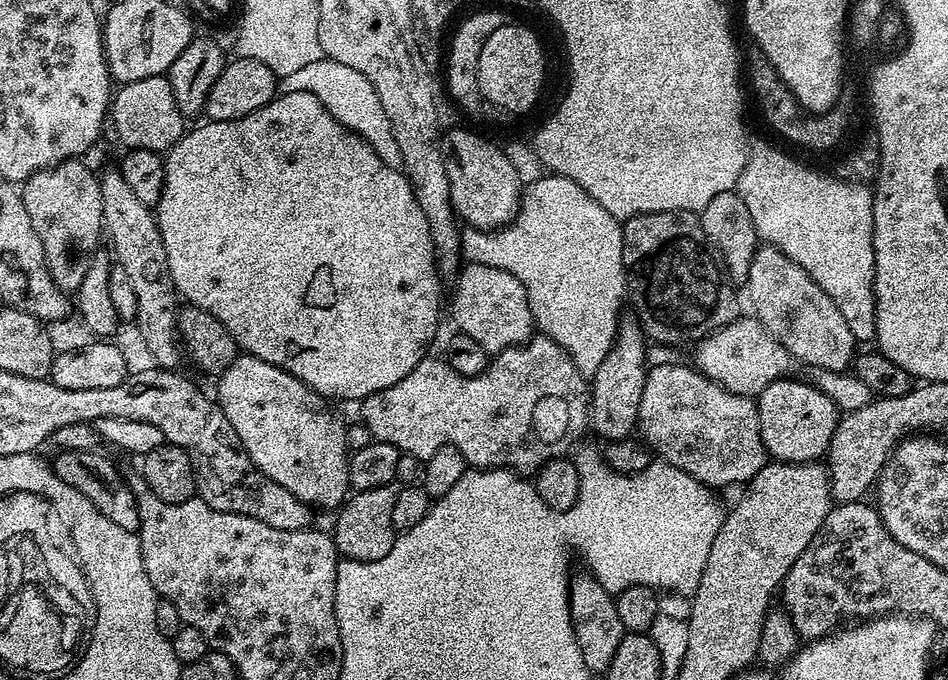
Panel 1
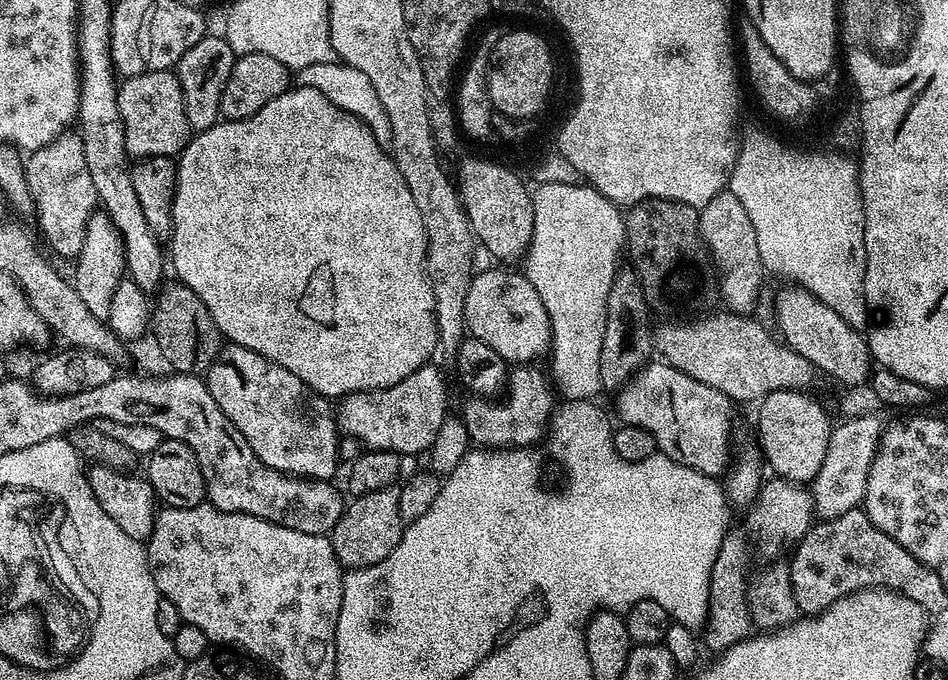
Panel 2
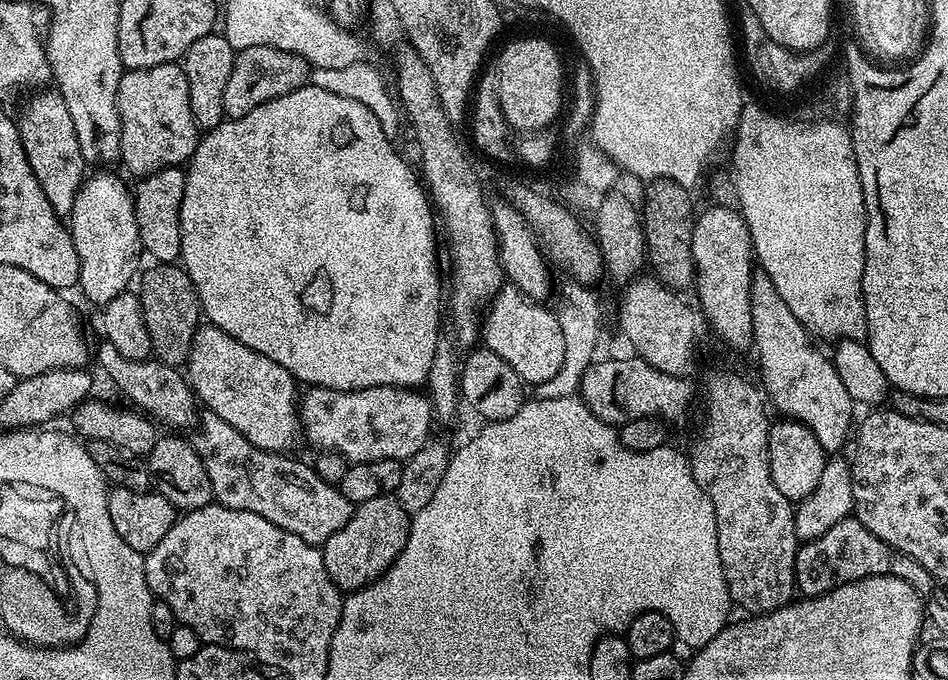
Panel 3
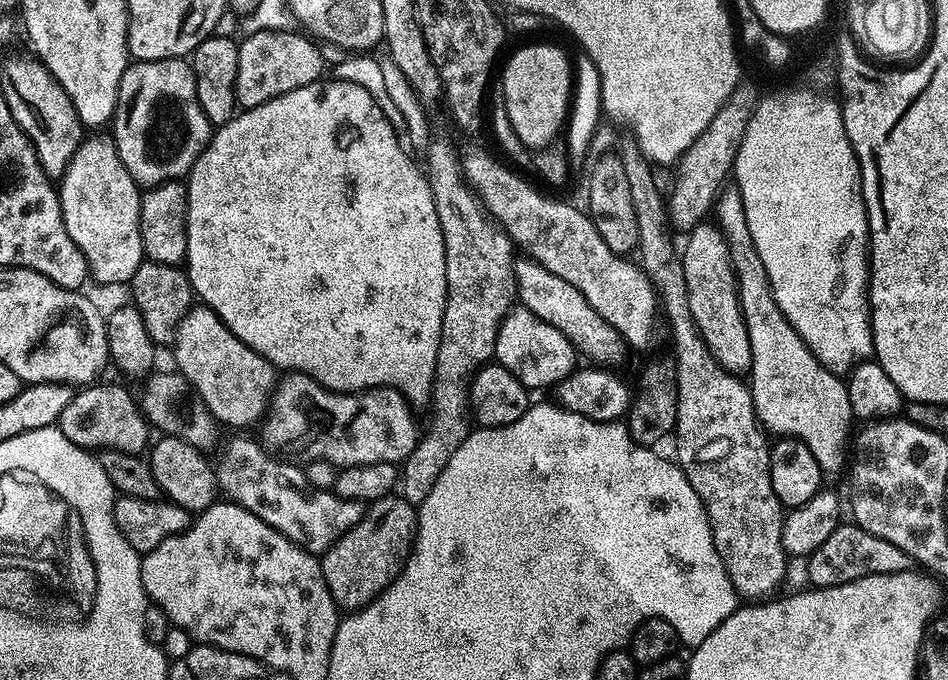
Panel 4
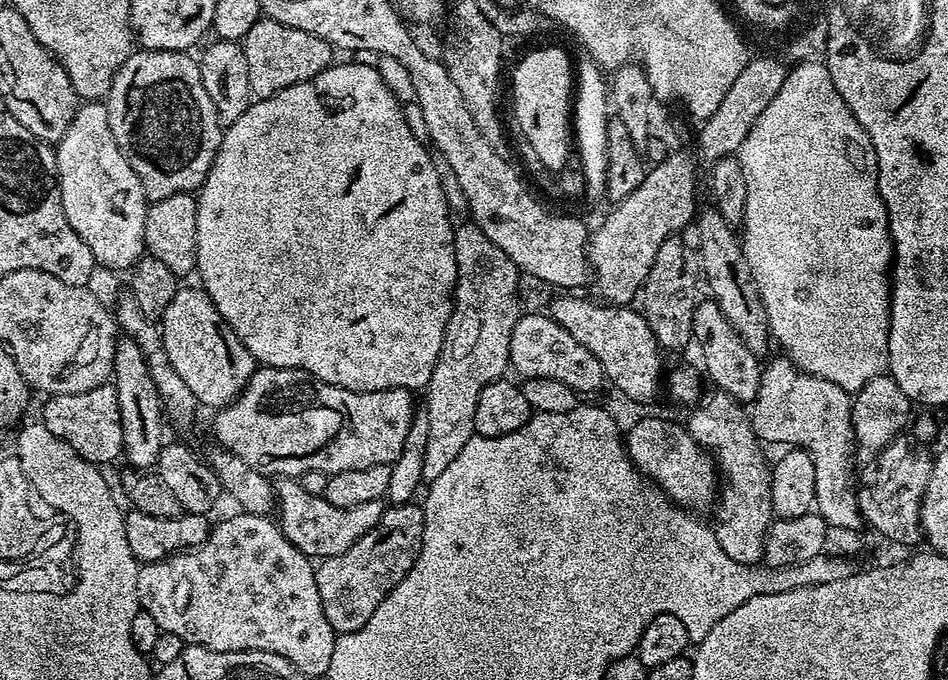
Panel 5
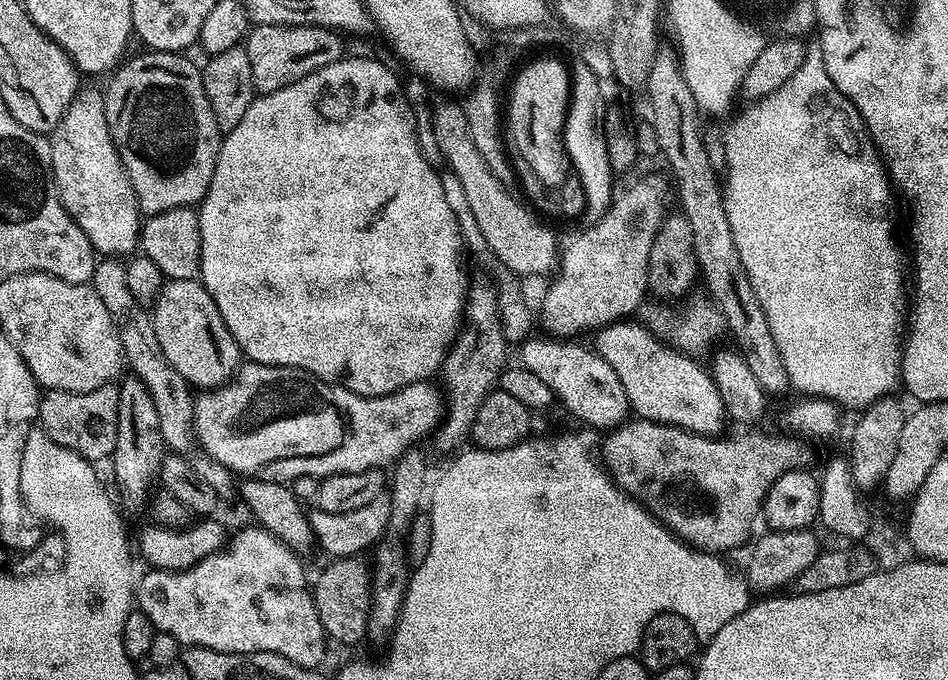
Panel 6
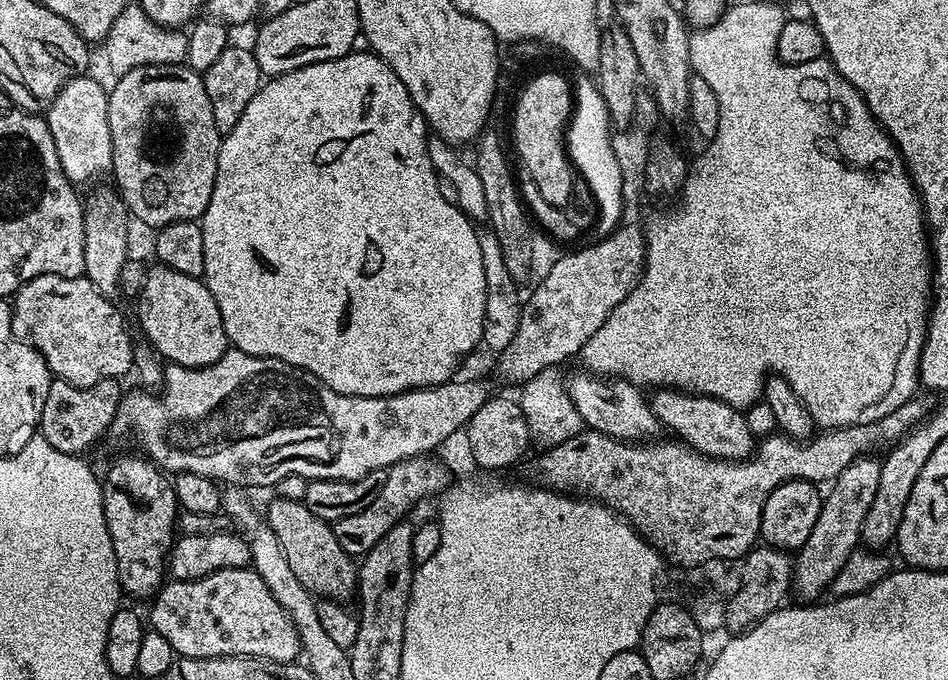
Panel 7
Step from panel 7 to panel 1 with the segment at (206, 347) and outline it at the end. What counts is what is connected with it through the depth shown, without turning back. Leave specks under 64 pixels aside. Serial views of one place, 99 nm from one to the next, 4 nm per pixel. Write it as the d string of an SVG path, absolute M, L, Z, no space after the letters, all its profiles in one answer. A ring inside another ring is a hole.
M247 354L237 355L218 377L220 385L217 386L215 395L218 397L220 409L226 414L230 426L234 426L238 438L242 438L242 446L260 472L278 482L278 486L290 490L290 494L294 494L309 506L317 509L339 509L349 491L346 467L349 453L344 442L344 428L336 421L335 414L328 409L329 401L289 372L283 372L278 366Z

